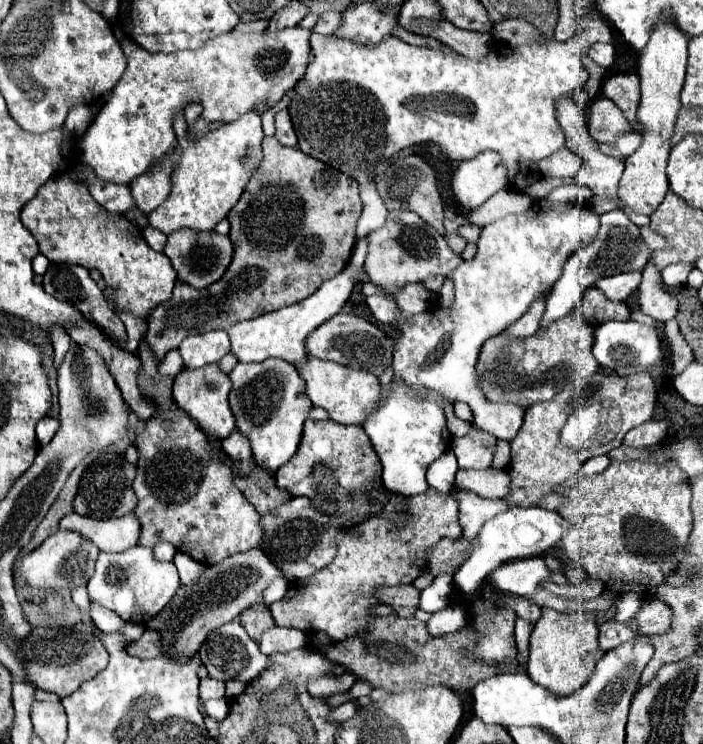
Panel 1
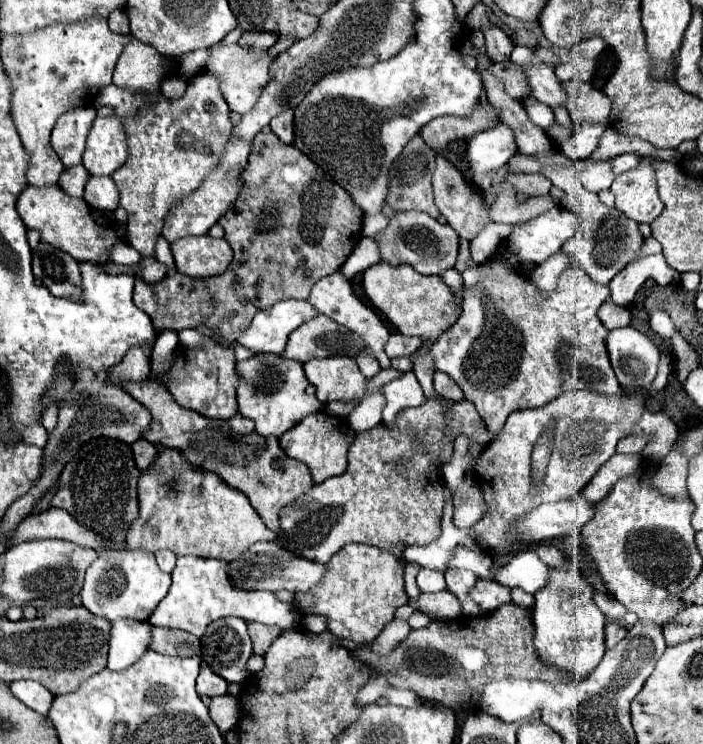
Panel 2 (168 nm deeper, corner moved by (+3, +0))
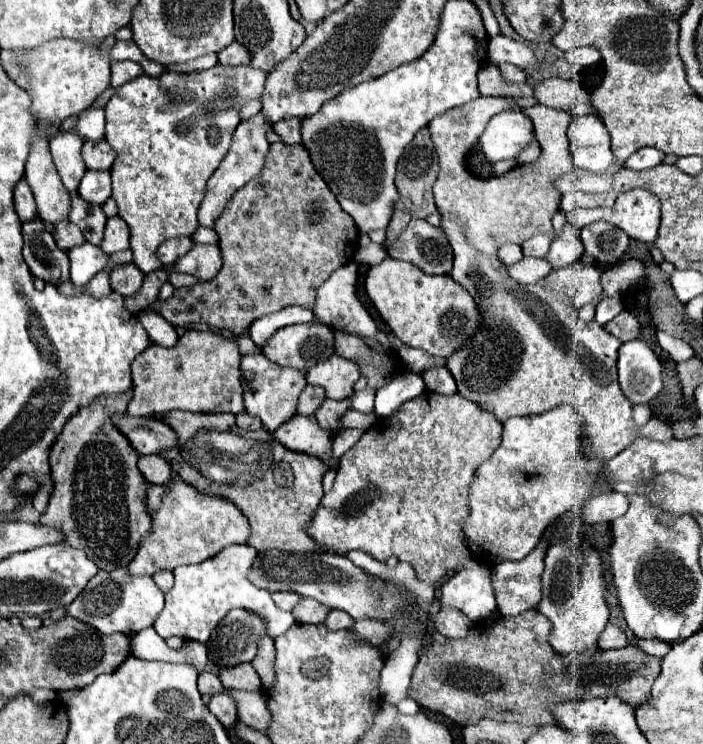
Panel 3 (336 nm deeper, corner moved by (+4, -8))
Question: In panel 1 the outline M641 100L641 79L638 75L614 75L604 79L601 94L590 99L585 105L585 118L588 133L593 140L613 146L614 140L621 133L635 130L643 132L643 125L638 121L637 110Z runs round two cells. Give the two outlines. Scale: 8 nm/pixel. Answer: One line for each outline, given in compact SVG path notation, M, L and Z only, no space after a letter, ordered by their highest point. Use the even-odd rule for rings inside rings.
M614 75L604 79L601 96L614 101L633 130L643 132L638 121L637 110L641 100L641 79L638 75Z
M599 95L590 99L583 110L588 133L597 142L613 146L618 135L633 130L614 101L608 100L604 96Z

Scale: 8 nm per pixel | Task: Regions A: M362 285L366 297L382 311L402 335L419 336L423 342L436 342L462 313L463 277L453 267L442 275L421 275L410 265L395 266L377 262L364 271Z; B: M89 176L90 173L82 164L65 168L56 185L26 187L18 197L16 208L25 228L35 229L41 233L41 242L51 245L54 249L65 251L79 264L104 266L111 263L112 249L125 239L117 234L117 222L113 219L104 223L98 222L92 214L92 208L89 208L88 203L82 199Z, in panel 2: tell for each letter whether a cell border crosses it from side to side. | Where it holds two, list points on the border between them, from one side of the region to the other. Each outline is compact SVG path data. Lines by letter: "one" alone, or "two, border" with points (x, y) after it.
A: two, border (439, 276), (453, 294), (457, 307), (455, 313), (457, 315)
B: two, border (57, 184), (72, 196), (81, 198)

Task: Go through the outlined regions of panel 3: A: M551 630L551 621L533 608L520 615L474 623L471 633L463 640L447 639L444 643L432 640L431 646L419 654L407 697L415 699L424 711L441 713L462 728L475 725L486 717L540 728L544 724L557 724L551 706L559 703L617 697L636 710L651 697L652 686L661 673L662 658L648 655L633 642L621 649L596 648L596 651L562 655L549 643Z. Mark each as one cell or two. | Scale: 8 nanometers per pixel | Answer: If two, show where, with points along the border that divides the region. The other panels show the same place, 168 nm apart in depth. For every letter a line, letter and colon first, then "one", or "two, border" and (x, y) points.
A: one

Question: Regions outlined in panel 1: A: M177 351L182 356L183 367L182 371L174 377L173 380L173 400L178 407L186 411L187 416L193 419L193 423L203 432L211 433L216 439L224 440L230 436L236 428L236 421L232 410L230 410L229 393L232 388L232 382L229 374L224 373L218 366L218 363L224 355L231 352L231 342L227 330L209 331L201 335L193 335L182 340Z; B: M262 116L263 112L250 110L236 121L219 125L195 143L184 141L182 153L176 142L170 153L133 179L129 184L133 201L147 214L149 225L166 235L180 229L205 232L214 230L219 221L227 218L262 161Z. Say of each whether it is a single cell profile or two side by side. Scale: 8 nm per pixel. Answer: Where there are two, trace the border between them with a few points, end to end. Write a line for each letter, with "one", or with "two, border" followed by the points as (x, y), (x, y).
A: two, border (217, 363), (209, 362), (197, 367), (185, 367)
B: two, border (180, 153), (171, 172), (170, 191), (163, 201), (147, 214)

